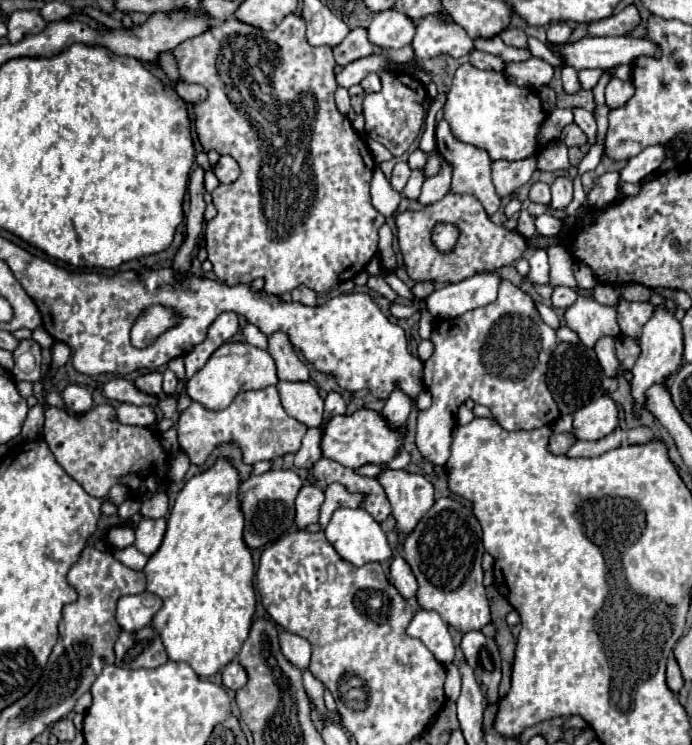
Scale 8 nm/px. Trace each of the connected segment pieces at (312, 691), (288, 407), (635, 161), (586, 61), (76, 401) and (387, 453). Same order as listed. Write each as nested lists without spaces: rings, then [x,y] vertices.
[[[304,670],[304,688],[306,688],[308,696],[314,700],[314,704],[318,706],[318,710],[326,712],[326,706],[324,706],[324,700],[322,700],[324,684],[320,684],[320,680],[316,680],[310,670]]]
[[[278,382],[276,388],[284,410],[292,418],[306,424],[308,428],[322,424],[324,400],[310,382]]]
[[[660,144],[656,146],[648,146],[646,150],[642,150],[638,156],[630,158],[628,164],[620,170],[620,180],[618,180],[618,196],[616,202],[624,200],[624,194],[620,190],[620,184],[624,182],[642,182],[646,176],[650,176],[652,172],[658,170],[658,166],[666,160],[664,148]]]
[[[584,36],[574,44],[560,46],[566,62],[576,68],[614,68],[620,64],[634,64],[640,56],[660,58],[660,46],[646,38],[590,38]]]
[[[70,384],[70,386],[64,388],[62,400],[64,400],[66,408],[72,410],[72,412],[84,414],[92,408],[92,392],[88,388],[82,388],[82,386],[76,386],[76,384]]]
[[[358,410],[352,416],[334,416],[326,422],[322,430],[322,456],[346,466],[346,468],[360,468],[364,464],[386,464],[396,456],[396,450],[402,446],[404,434],[400,430],[390,430],[384,418],[372,410]]]

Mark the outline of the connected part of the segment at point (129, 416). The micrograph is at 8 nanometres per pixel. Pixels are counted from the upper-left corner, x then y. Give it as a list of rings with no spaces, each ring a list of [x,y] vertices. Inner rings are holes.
[[[120,404],[116,408],[116,420],[120,424],[132,424],[132,426],[150,426],[156,422],[156,416],[150,406],[134,406],[134,404]]]

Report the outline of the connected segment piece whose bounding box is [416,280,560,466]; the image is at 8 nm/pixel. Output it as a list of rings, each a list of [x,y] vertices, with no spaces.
[[[512,282],[500,284],[496,302],[452,320],[440,320],[430,340],[436,350],[424,366],[424,386],[432,394],[432,406],[418,412],[416,446],[432,464],[446,464],[458,406],[468,398],[488,406],[506,430],[534,430],[558,420],[558,406],[546,386],[546,368],[558,338],[538,316],[532,298]]]

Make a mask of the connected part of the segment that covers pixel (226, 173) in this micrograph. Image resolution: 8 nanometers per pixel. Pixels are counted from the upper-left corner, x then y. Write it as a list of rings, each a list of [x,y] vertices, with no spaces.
[[[220,156],[218,164],[214,168],[214,174],[218,176],[218,180],[222,184],[232,184],[240,176],[240,166],[232,156]]]

